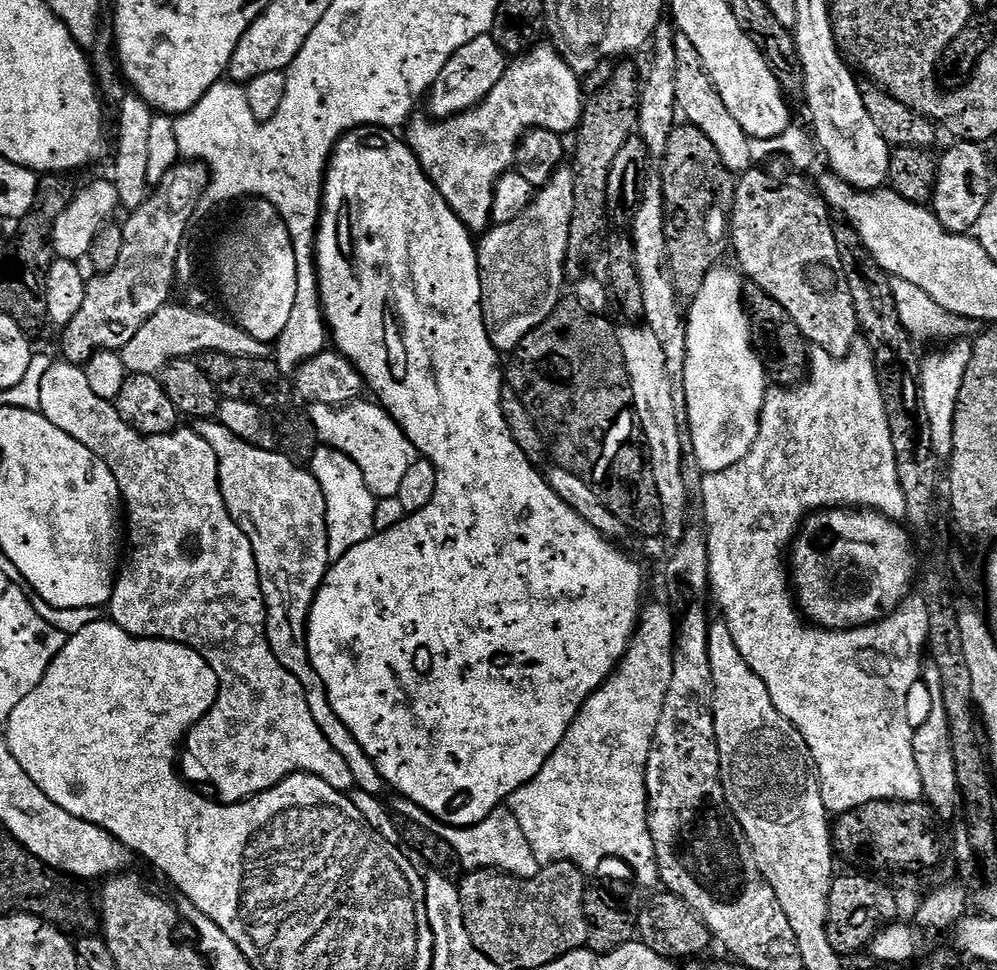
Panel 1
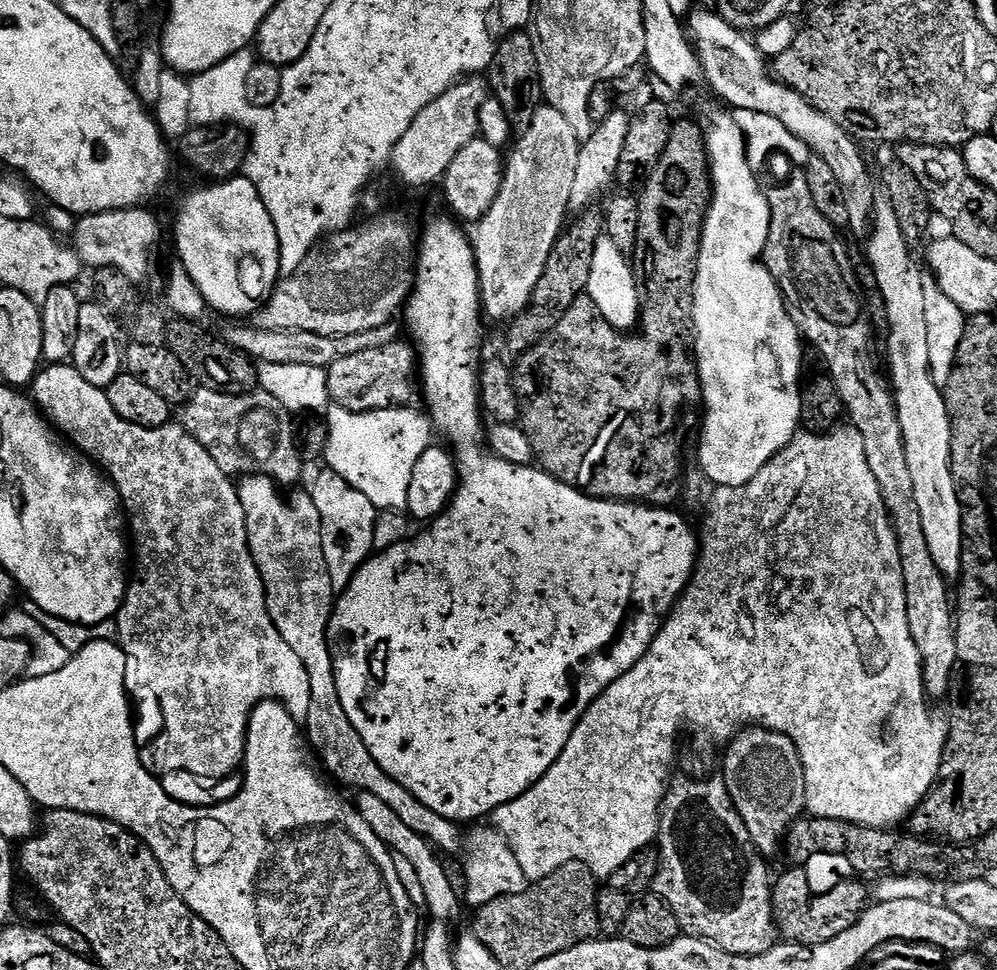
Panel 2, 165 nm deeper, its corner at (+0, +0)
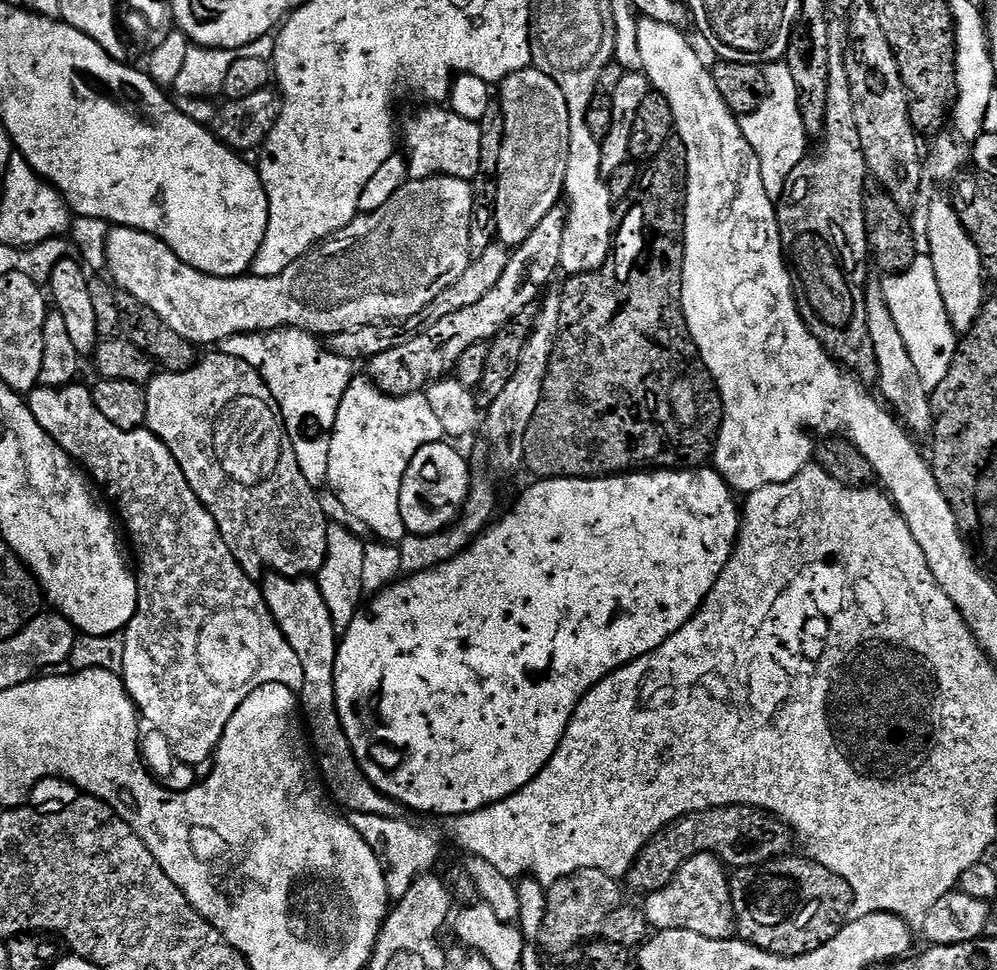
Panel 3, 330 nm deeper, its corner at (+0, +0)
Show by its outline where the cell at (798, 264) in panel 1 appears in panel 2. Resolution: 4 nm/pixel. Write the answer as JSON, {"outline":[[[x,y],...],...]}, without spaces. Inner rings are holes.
{"outline":[[[803,174],[790,177],[786,184],[778,188],[769,187],[766,195],[770,206],[770,234],[764,251],[764,264],[780,287],[784,305],[801,337],[820,351],[820,356],[828,367],[825,368],[827,375],[831,376],[834,386],[838,386],[847,419],[852,419],[849,420],[851,427],[862,434],[862,446],[866,446],[866,462],[870,462],[870,471],[878,482],[878,490],[882,490],[882,502],[886,506],[898,542],[898,558],[902,562],[902,582],[906,590],[906,622],[910,626],[910,638],[914,638],[914,646],[918,646],[924,687],[933,697],[947,697],[954,683],[958,658],[954,600],[951,595],[948,597],[949,581],[934,564],[929,543],[923,534],[922,514],[918,514],[918,502],[914,502],[914,481],[910,478],[910,465],[906,463],[906,446],[896,413],[895,399],[885,377],[872,376],[872,324],[860,313],[860,296],[856,293],[856,272],[852,269],[852,260],[840,241],[841,233],[833,224],[826,222],[818,206],[814,206],[814,198],[810,198],[810,186]]]}

